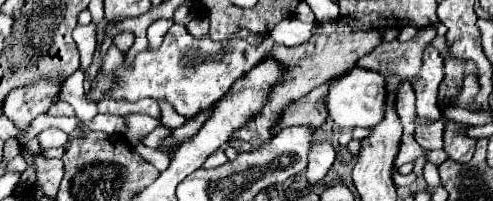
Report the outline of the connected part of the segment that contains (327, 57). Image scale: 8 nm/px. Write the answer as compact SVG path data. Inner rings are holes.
M333 20L333 22L317 24L313 30L313 36L305 44L299 44L293 48L275 46L269 56L277 56L277 60L283 60L283 64L287 64L287 84L283 84L283 88L275 88L275 94L271 94L267 108L255 120L251 120L251 124L247 124L239 132L235 132L233 138L245 140L253 148L259 148L261 144L265 144L271 138L271 134L269 134L271 124L279 118L279 112L287 104L291 104L291 100L295 100L303 94L309 94L313 88L327 84L333 76L347 72L349 68L353 68L357 64L359 58L371 54L381 42L383 42L381 30L351 30L349 26L343 26L337 20Z

